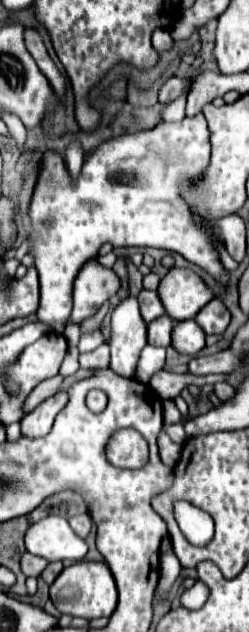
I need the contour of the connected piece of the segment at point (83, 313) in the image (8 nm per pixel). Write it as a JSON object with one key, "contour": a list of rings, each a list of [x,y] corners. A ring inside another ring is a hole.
{"contour":[[[95,259],[85,263],[85,267],[79,271],[73,287],[73,311],[65,325],[77,323],[93,317],[99,307],[109,301],[111,295],[115,295],[119,289],[119,277],[107,269],[101,267]]]}

